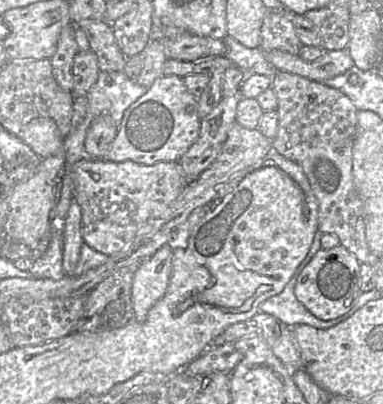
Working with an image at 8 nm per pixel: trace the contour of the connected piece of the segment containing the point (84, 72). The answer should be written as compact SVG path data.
M92 49L78 52L72 64L73 98L85 96L99 77L98 58Z

